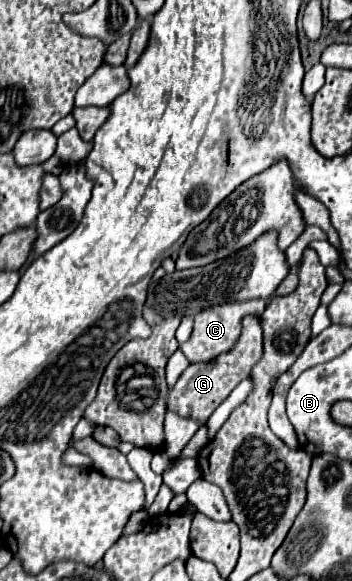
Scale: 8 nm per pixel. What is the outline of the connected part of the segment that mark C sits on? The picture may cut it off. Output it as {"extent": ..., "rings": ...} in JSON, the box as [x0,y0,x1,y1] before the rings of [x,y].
{"extent":[180,298,266,362],"rings":[[[258,298],[258,300],[250,300],[250,302],[224,302],[224,306],[210,306],[210,310],[202,310],[202,314],[194,316],[194,330],[192,330],[190,338],[180,346],[180,350],[186,354],[186,358],[190,362],[208,362],[208,360],[216,358],[218,354],[228,352],[240,336],[242,318],[248,314],[262,316],[264,304],[266,302]]]}

